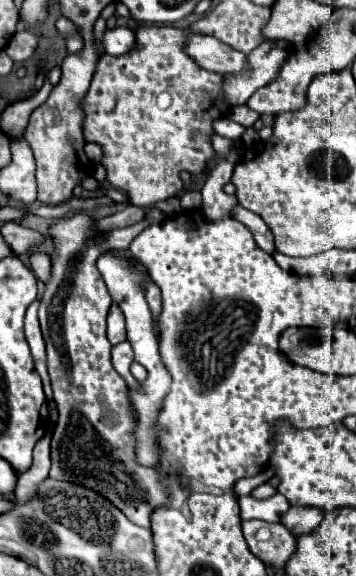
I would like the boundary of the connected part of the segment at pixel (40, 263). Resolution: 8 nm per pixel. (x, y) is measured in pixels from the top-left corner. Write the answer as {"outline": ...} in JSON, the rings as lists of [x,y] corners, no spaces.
{"outline":[[[40,250],[30,252],[30,268],[42,282],[46,282],[46,278],[50,278],[50,256]]]}

